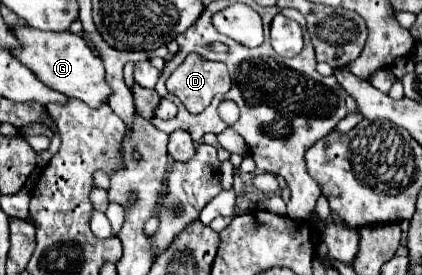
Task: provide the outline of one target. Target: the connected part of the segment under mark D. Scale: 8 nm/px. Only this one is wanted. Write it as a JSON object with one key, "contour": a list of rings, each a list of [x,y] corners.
{"contour":[[[190,53],[168,77],[166,87],[190,113],[196,115],[212,103],[216,93],[230,91],[228,67],[220,61],[208,61],[198,53]]]}

